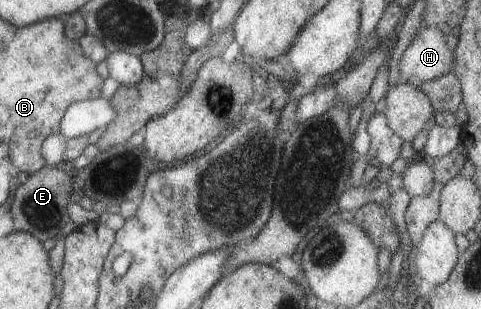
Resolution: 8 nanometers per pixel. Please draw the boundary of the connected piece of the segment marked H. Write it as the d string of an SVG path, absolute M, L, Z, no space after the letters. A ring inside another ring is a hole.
M439 27L418 29L398 61L400 83L408 78L429 81L452 72L454 50L446 42L446 32Z

